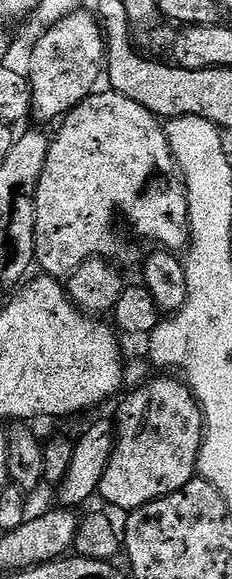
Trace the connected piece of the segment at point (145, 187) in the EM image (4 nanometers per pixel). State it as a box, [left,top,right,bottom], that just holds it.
[35,92,191,279]

